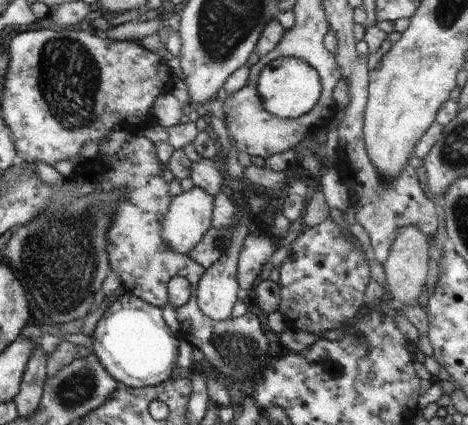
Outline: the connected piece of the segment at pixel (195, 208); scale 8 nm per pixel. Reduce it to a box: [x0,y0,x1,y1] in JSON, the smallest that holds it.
[162,186,214,254]

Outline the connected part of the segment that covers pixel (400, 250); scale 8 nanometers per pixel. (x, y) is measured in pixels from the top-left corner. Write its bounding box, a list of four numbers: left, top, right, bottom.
[382,226,430,303]

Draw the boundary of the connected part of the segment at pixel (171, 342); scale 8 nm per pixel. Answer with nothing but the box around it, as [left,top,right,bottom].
[93,292,179,388]

